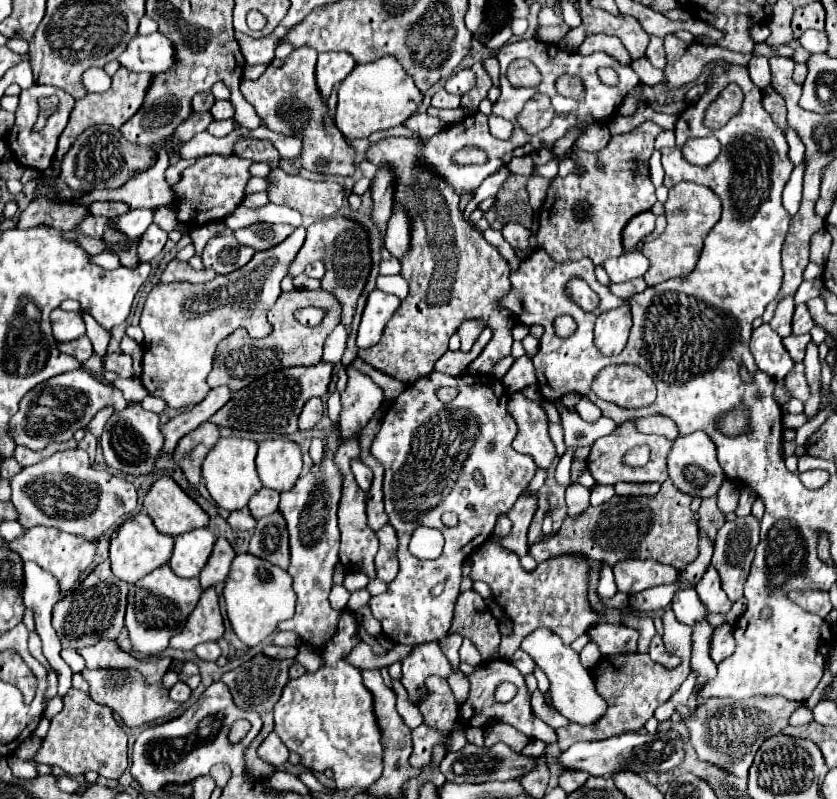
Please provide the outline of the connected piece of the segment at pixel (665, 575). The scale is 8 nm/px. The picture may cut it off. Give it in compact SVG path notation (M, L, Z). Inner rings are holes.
M623 560L613 566L617 590L623 594L643 592L679 580L679 570L655 560Z

